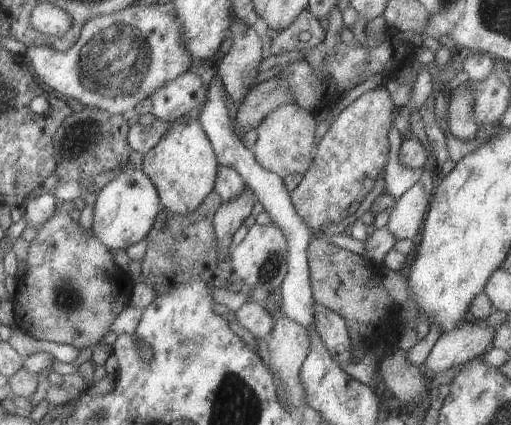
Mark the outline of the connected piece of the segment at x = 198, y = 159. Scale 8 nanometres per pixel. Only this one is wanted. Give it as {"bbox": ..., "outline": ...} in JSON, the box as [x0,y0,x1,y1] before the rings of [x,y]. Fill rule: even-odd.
{"bbox":[140,115,218,215],"outline":[[[190,115],[174,120],[161,139],[142,154],[140,169],[153,182],[160,205],[169,213],[185,215],[193,211],[214,190],[218,163],[201,124]]]}

